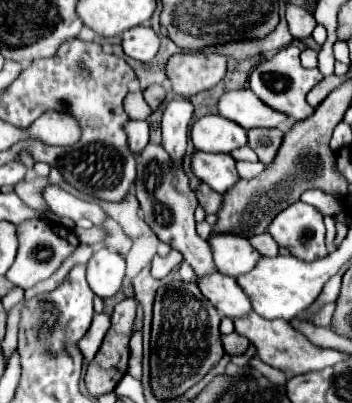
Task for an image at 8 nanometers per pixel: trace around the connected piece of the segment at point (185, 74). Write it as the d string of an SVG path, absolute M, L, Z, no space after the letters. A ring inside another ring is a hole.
M180 52L166 64L166 76L178 96L194 96L214 88L226 74L226 56L214 52Z

